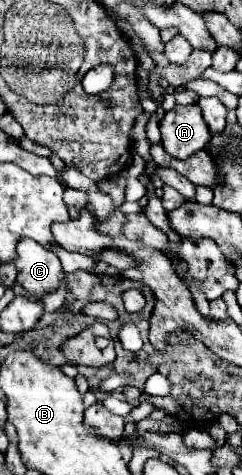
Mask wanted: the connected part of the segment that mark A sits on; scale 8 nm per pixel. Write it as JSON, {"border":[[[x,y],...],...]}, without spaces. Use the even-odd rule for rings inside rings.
{"border":[[[176,105],[172,111],[166,111],[160,121],[160,133],[162,133],[164,151],[178,159],[188,159],[192,153],[204,149],[210,137],[210,129],[202,119],[202,111],[198,105]]]}

